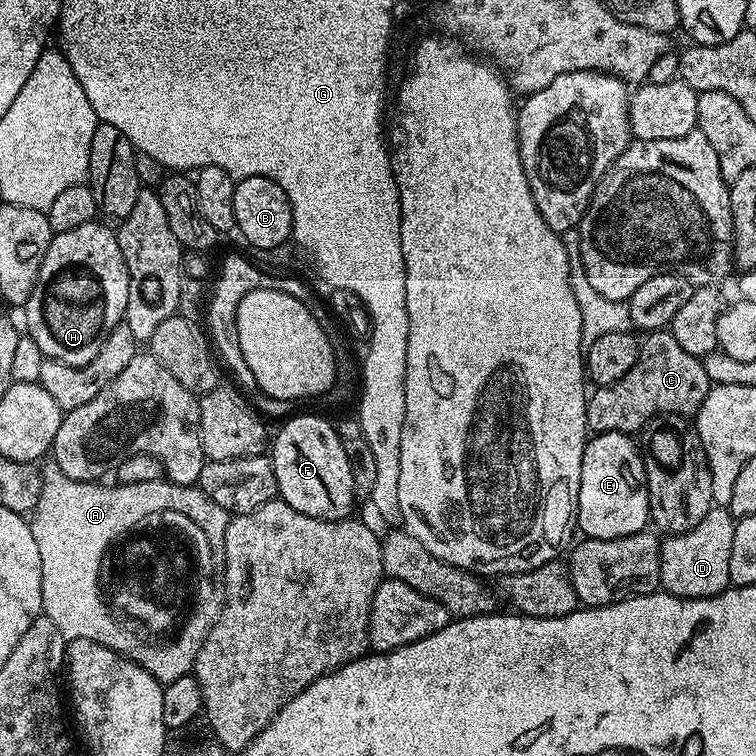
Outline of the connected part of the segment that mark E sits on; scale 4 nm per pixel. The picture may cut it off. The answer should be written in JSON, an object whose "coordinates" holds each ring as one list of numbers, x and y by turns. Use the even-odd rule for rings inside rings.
{"coordinates":[[598,432,584,445,582,474,576,499,575,527,581,537,589,540,613,540,616,536,629,536,649,527,648,487,644,481,644,458,631,435,626,432]]}

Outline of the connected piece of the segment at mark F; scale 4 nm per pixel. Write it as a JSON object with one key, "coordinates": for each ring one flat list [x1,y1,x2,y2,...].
{"coordinates":[[292,416,270,440,270,459,274,466,279,499,310,518,347,520,353,515,358,489,352,461,346,458,336,425,320,416]]}

